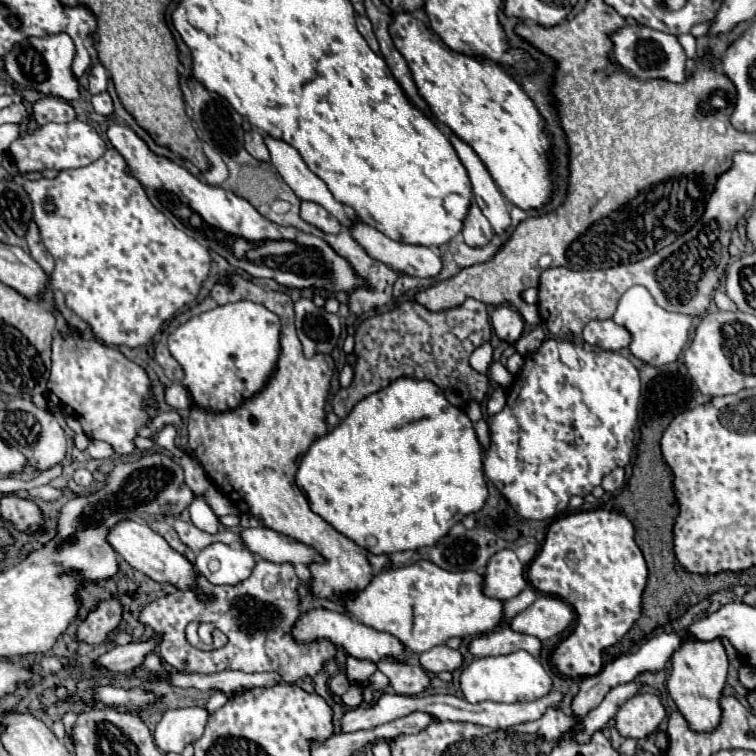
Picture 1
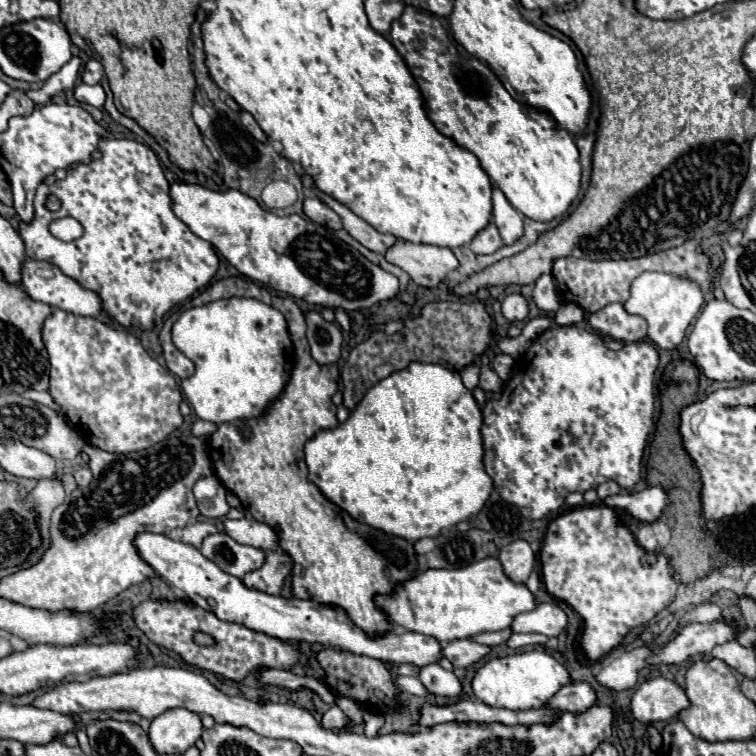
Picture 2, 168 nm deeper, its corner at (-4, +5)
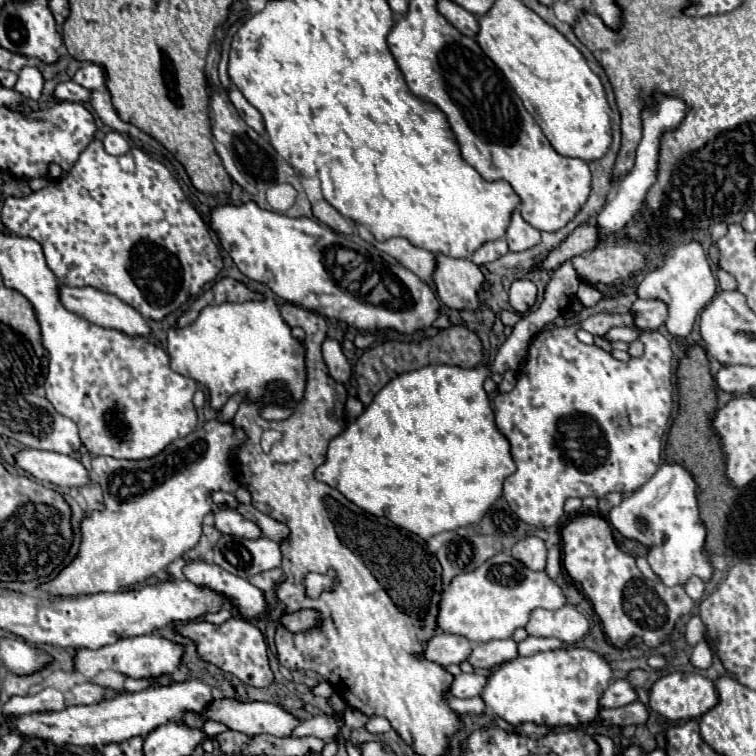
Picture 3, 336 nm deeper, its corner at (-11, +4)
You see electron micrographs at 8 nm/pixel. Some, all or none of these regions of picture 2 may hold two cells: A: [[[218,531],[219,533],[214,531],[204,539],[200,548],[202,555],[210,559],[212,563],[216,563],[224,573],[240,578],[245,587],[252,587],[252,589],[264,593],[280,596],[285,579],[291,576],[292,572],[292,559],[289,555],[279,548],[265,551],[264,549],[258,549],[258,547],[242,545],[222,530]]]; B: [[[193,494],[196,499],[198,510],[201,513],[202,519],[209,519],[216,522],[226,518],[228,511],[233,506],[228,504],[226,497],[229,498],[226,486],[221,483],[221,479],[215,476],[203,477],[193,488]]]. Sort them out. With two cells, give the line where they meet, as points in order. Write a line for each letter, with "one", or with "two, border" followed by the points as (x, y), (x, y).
A: two, border (266, 551), (264, 562), (259, 567), (251, 570), (241, 580)
B: one

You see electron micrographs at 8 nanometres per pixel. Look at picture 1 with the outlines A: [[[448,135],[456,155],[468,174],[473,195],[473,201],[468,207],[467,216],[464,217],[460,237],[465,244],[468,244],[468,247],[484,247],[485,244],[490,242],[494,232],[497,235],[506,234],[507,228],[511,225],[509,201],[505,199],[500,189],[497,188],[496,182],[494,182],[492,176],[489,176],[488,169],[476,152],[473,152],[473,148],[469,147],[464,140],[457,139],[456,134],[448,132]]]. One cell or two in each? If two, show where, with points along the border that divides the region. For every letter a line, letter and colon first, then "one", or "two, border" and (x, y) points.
A: two, border (473, 201), (484, 216), (494, 231)

